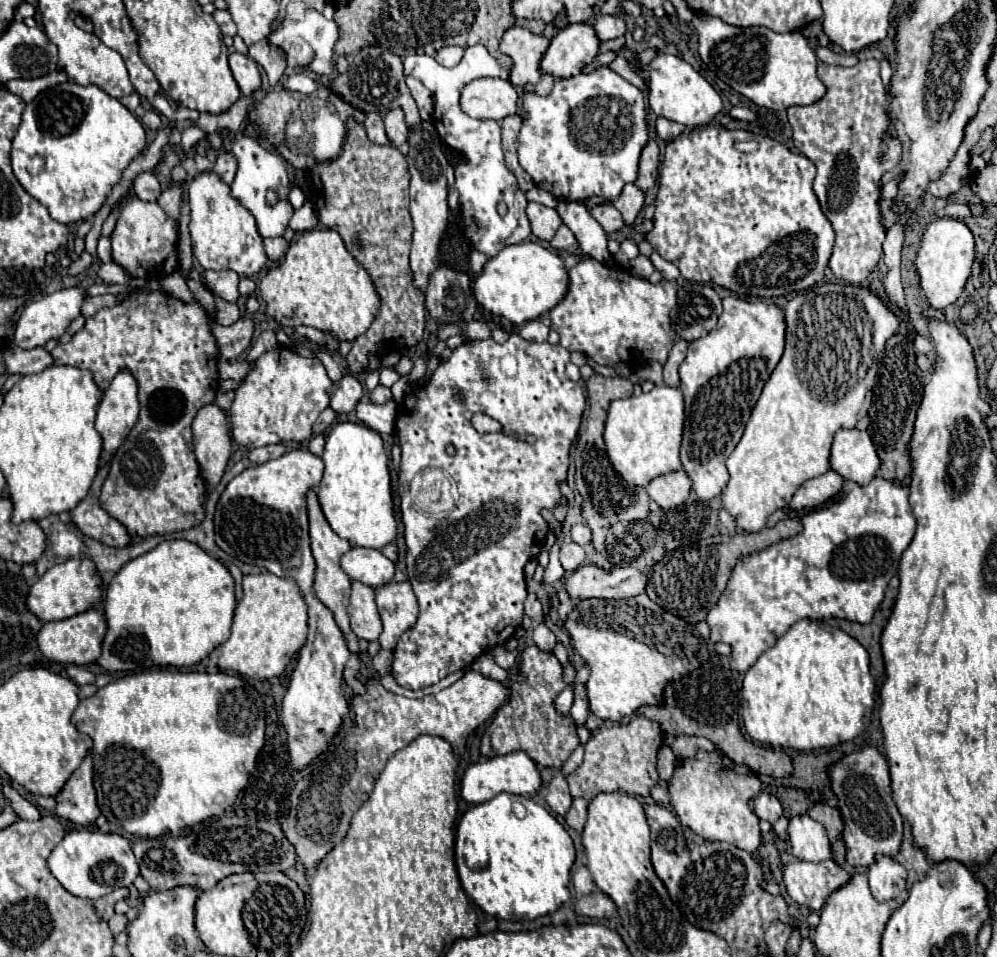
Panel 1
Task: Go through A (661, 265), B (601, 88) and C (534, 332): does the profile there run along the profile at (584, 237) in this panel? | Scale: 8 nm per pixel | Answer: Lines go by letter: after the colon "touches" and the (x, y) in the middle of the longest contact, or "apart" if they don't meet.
A: apart
B: touches (570, 200)
C: apart

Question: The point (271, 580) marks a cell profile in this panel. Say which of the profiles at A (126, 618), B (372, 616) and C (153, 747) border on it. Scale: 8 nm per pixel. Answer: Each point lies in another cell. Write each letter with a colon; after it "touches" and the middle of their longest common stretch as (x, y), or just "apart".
A: touches (229, 633)
B: apart
C: touches (230, 673)

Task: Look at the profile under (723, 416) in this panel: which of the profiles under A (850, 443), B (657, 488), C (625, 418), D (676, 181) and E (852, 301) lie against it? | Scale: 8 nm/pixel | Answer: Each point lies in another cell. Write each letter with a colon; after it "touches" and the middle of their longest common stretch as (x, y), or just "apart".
A: apart
B: touches (689, 478)
C: touches (682, 428)
D: touches (750, 300)
E: touches (755, 403)

